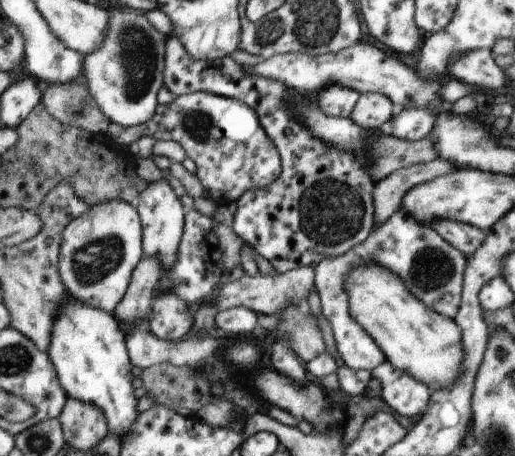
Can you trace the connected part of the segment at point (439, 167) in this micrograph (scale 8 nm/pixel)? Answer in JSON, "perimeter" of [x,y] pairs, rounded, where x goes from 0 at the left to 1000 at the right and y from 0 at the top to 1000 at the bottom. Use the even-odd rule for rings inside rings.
{"perimeter":[[[847,346],[831,357],[781,366],[728,399],[728,491],[724,500],[742,493],[775,456],[777,436],[792,414],[882,373],[876,357]]]}

